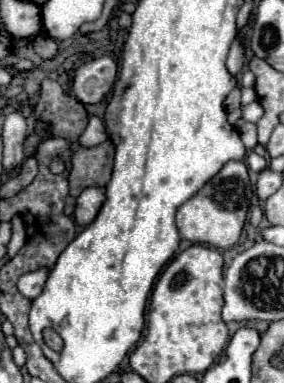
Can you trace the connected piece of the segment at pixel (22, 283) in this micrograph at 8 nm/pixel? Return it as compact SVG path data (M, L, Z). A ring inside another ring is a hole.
M42 268L42 270L34 270L34 272L22 274L20 280L18 280L20 294L26 296L28 300L34 300L42 292L42 288L44 288L44 284L48 280L48 272L50 272L48 268Z

